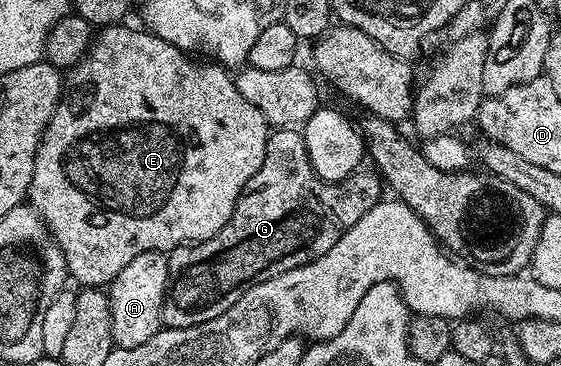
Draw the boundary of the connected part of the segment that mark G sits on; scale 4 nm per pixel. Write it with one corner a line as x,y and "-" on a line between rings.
294,127
275,128
266,144
264,163
260,163
260,171
256,171
256,175
252,175
252,179
246,184
242,194
238,196
238,202
228,219
228,223
224,223
224,227
220,227
220,231
216,231
216,235
212,235
212,239
195,241
189,245
180,245
176,249
169,250
170,283
166,287
166,298
162,304
163,326
168,329
183,329
184,327
199,325
208,319
216,319
216,315
224,315
224,311
228,311
228,307
232,307
236,303
236,299
240,299
240,295
244,295
244,291
248,291
254,285
264,283
276,275
284,275
284,271
292,271
296,267
307,265
309,261
315,261
317,257
327,253
336,243
336,239
340,239
340,235
344,235
344,231
348,231
348,227
352,227
352,223
356,223
356,219
360,219
365,215
377,201
383,200
384,193
382,193
382,189
384,190
384,182
381,176
372,171
369,171
370,173
361,172
355,171
343,181
322,181
316,175
316,171
308,159
305,136

